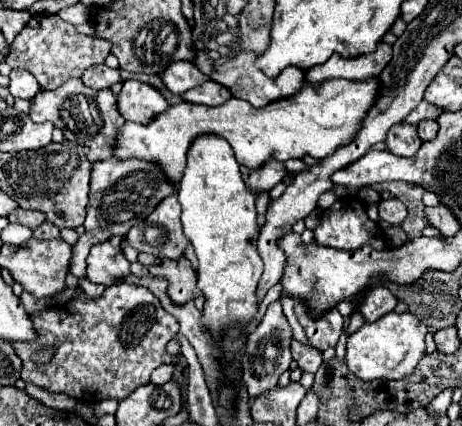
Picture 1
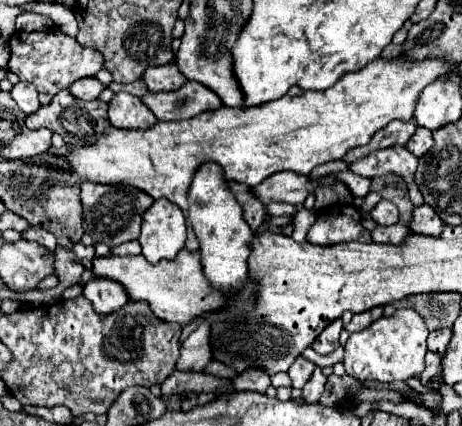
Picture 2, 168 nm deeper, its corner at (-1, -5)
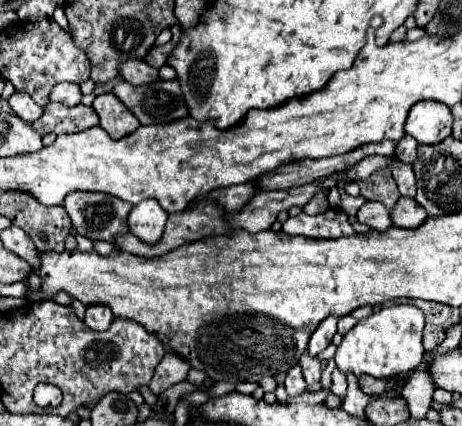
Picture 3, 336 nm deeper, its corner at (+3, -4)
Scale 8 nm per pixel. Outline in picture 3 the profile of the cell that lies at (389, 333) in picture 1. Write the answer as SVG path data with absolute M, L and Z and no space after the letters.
M408 303L382 307L370 317L358 321L344 335L334 355L336 367L342 373L354 373L356 377L372 375L378 379L410 373L420 365L426 353L422 347L422 329L424 329L424 313L418 307Z

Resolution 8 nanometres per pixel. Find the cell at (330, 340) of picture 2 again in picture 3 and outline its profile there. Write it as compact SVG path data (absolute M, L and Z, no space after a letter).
M326 317L318 325L318 329L312 333L310 343L308 343L308 353L310 355L318 355L320 351L324 351L330 345L330 341L332 341L332 337L336 333L336 323L338 323L336 317Z

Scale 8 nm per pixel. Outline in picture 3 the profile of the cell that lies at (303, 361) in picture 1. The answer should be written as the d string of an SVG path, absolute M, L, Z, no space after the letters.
M296 365L296 367L292 367L292 369L288 371L284 385L286 385L286 393L288 393L290 397L300 395L300 393L306 391L306 381L304 381L304 377L302 377L300 365Z

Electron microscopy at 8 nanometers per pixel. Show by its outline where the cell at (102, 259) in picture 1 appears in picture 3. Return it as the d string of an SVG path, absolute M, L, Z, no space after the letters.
M90 305L90 307L86 309L86 319L84 319L84 323L86 323L92 331L106 331L112 321L114 321L114 315L110 313L110 309L108 309L106 305Z

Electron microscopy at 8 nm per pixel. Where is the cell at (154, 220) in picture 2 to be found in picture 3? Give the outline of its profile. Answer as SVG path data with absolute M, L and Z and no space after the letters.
M146 199L132 207L128 215L128 229L138 239L154 245L154 241L162 237L166 219L168 219L168 213L154 199Z

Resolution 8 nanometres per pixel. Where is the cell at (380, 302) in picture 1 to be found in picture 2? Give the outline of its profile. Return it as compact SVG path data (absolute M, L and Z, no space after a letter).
M376 306L376 308L370 308L370 310L366 310L366 312L354 314L352 320L350 320L350 324L346 326L346 330L352 334L352 332L360 332L360 330L368 328L374 320L382 318L382 310L384 310L382 306Z

